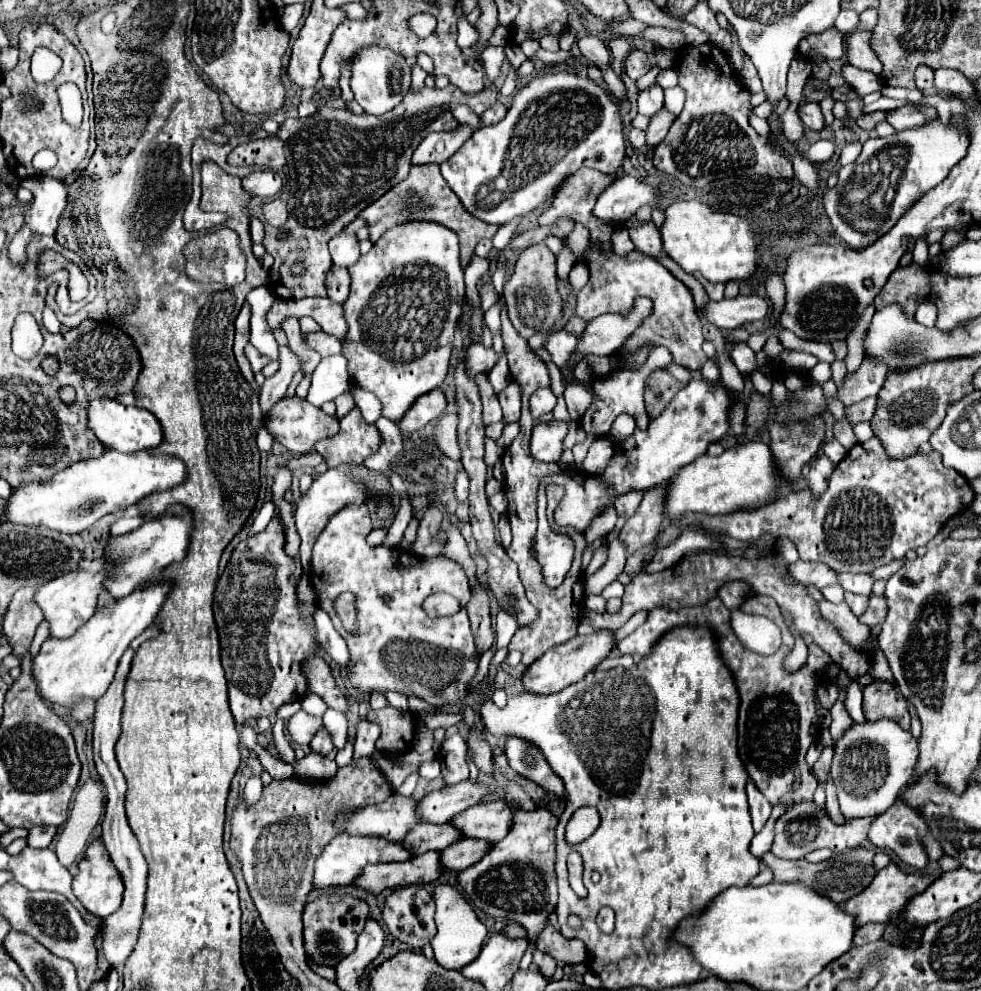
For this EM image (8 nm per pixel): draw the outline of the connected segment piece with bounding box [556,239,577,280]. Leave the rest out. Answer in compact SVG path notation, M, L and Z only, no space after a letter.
M563 239L562 242L563 249L556 257L556 267L558 276L564 280L567 280L568 275L577 260L576 257L570 251L566 239Z

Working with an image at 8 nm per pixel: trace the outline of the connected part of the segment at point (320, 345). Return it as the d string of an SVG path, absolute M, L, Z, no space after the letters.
M316 332L316 334L306 334L306 342L316 350L320 352L320 356L332 356L332 354L340 354L342 352L342 344L326 334L326 332Z

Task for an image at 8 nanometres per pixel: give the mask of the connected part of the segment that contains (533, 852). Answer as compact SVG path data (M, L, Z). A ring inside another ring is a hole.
M546 808L518 810L508 836L494 844L488 854L458 872L458 886L468 894L470 902L494 918L508 918L526 926L530 938L538 936L550 912L556 908L556 874L554 856L550 856L550 838L554 840L556 816Z

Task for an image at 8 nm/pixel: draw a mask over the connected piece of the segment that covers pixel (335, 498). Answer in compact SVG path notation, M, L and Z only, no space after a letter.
M340 466L340 468L334 468L334 470L326 470L322 476L318 476L312 482L312 486L308 488L308 492L302 494L296 500L296 510L294 510L296 528L298 528L298 534L302 538L300 560L302 560L304 572L310 572L312 546L314 546L318 534L328 524L332 514L336 514L346 504L368 504L370 494L388 494L388 492L390 492L388 478L380 472L374 472L374 470L368 470L368 468L362 468L362 466Z

